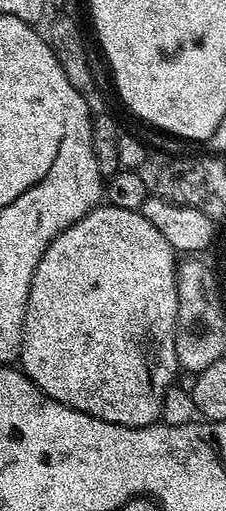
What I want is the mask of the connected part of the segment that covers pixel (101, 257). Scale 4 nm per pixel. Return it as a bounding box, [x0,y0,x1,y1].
[19,204,179,428]

